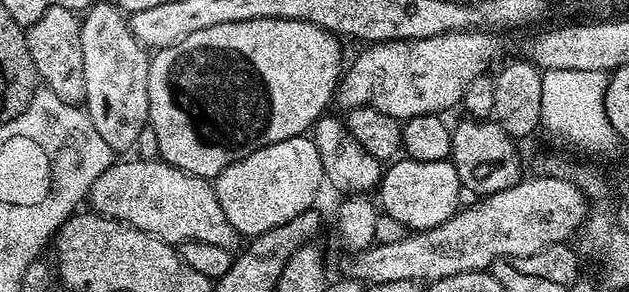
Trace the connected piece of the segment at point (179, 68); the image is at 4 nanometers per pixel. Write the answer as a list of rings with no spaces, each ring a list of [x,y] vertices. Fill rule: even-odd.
[[[273,16],[272,18],[256,18],[255,20],[224,22],[216,26],[208,26],[208,30],[196,30],[196,34],[188,34],[179,44],[157,49],[149,57],[148,110],[150,118],[148,125],[156,132],[159,142],[159,157],[185,172],[207,178],[217,178],[232,162],[236,162],[269,144],[284,142],[293,136],[303,135],[314,121],[329,109],[326,107],[329,106],[330,100],[332,104],[335,99],[336,89],[344,71],[342,48],[338,43],[340,43],[339,37],[335,33],[329,32],[327,28],[321,28],[307,20],[289,20]]]

